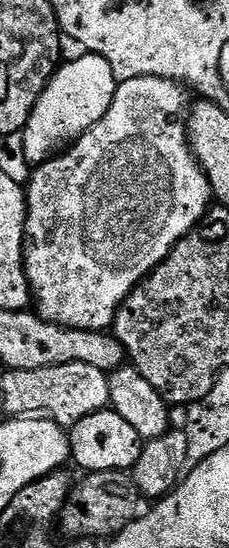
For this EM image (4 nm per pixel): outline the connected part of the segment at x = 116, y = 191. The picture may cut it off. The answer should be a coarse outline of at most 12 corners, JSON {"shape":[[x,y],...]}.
{"shape":[[121,80],[35,170],[45,323],[105,332],[210,210],[183,84]]}

